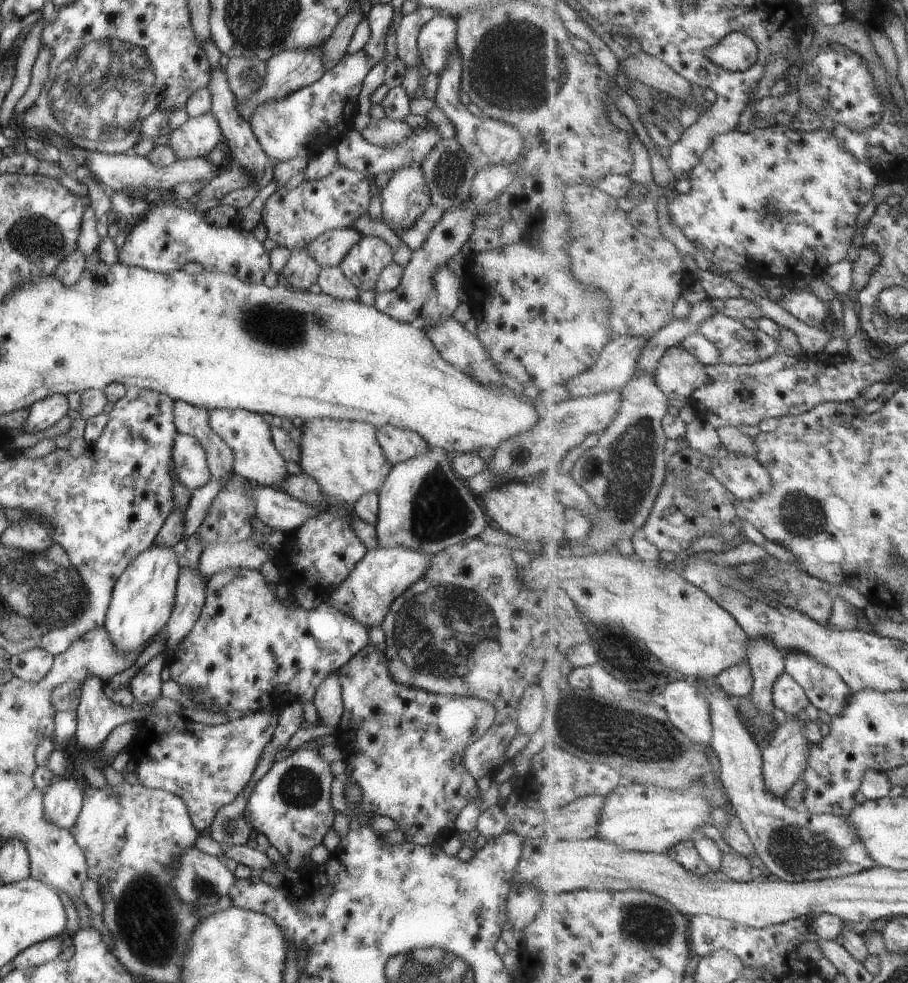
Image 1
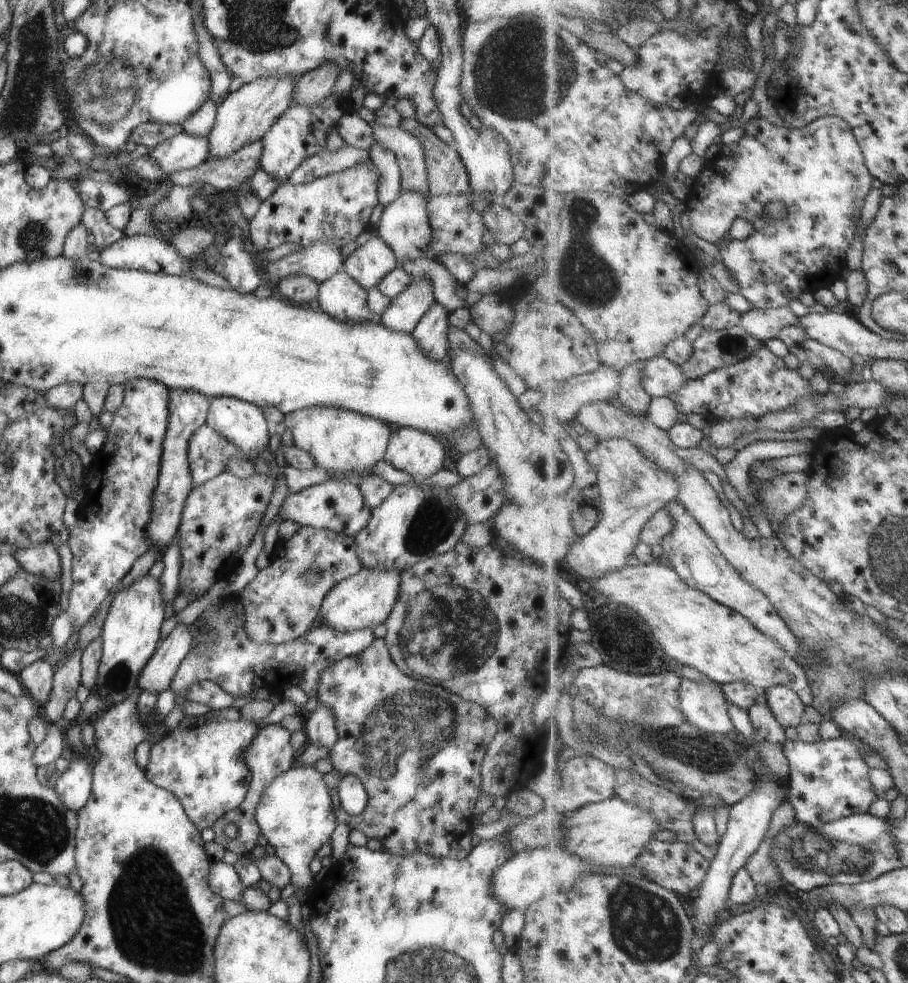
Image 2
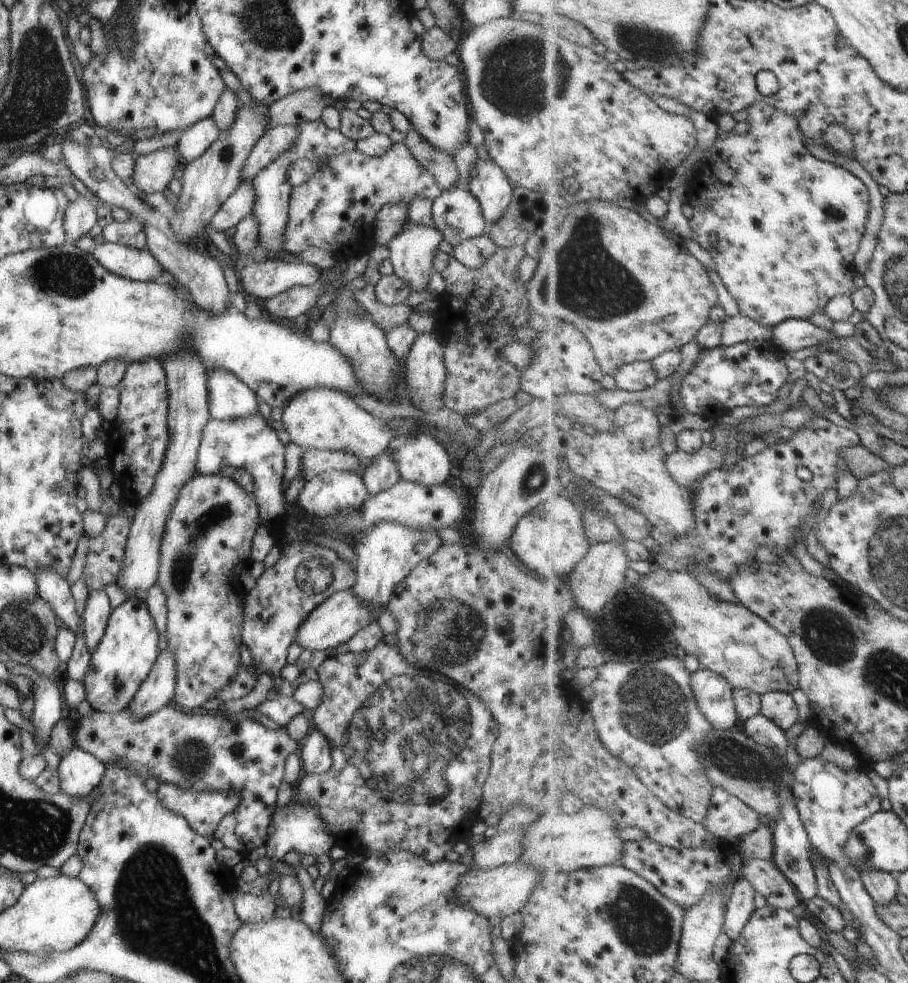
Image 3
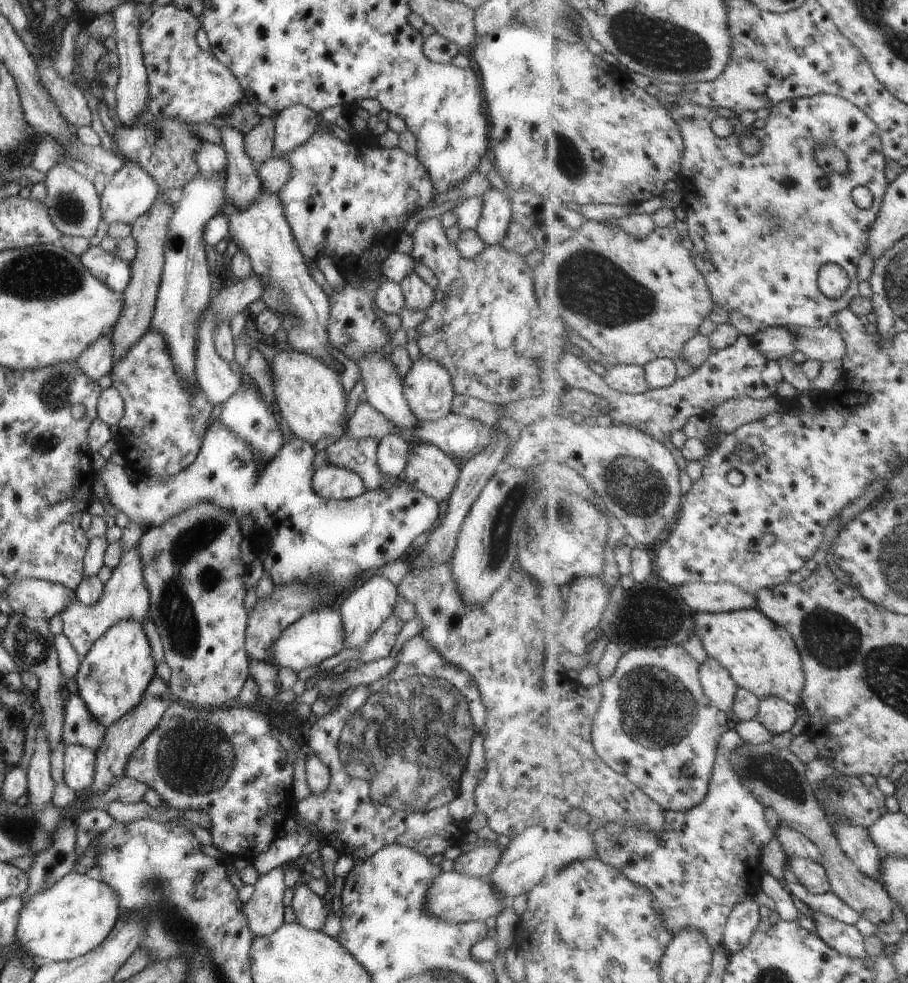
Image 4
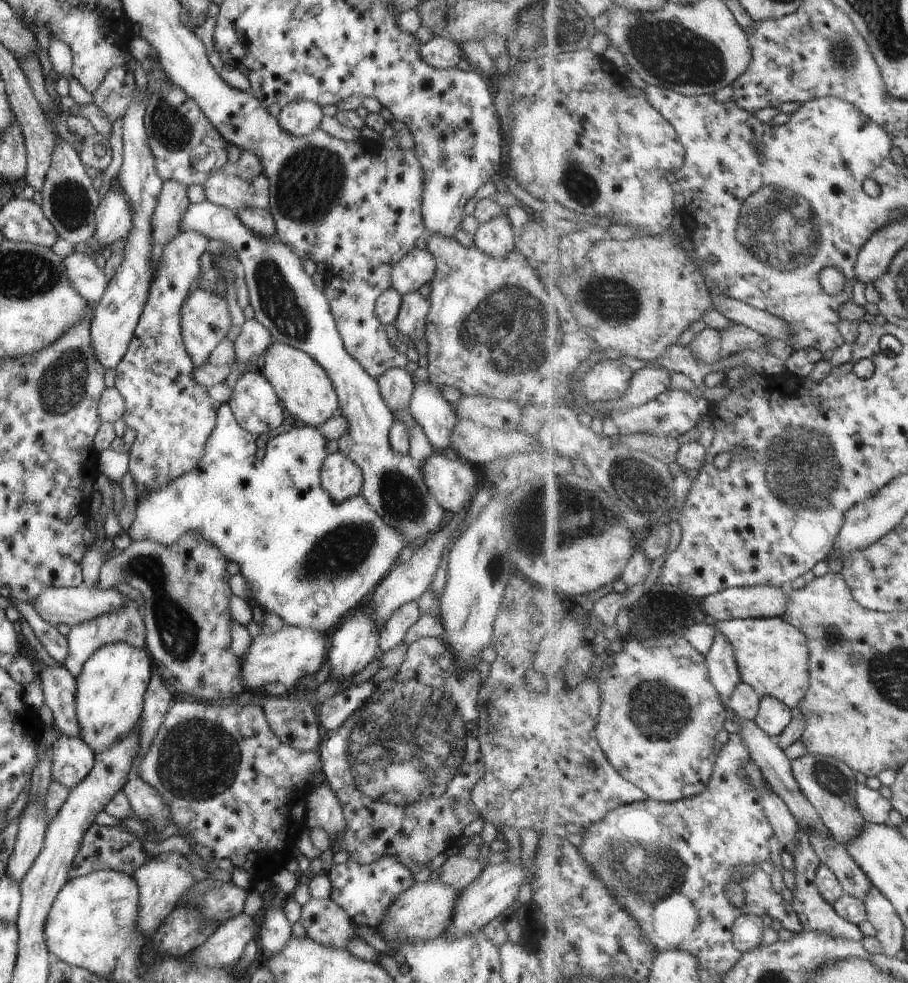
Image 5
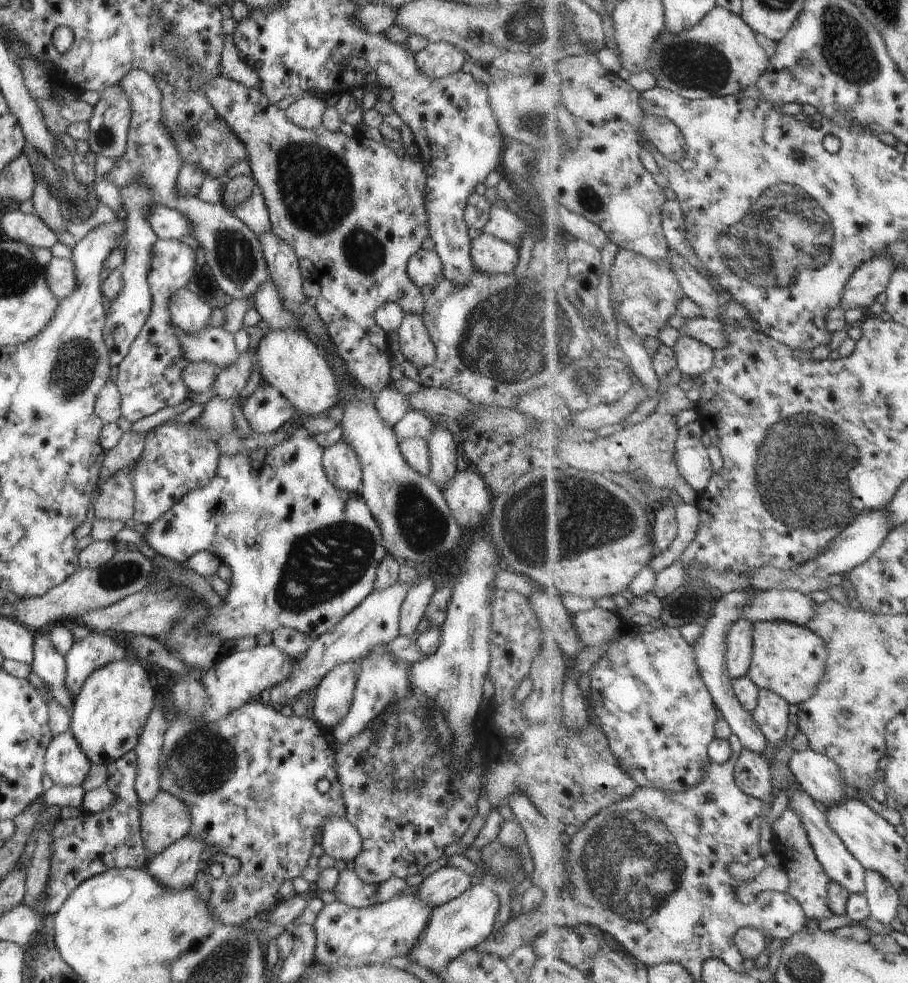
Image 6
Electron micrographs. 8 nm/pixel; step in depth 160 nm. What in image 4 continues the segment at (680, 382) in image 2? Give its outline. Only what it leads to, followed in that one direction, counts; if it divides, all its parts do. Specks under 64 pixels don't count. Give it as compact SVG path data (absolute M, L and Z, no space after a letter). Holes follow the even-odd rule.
M617 365L607 368L605 382L621 394L638 395L648 391L646 372L639 365Z

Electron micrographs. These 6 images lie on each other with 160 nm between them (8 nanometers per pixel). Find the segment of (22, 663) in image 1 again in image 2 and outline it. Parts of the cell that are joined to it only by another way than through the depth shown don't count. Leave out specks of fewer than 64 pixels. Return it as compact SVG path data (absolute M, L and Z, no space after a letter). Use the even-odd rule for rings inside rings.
M36 659L24 666L16 675L23 692L27 693L27 696L36 701L41 708L49 698L54 671L47 662Z

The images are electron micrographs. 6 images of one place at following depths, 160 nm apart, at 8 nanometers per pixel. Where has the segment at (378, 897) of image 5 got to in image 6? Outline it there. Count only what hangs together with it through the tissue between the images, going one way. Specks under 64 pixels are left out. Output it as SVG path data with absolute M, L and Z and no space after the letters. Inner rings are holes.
M345 868L338 874L337 884L332 891L340 903L362 909L374 904L376 887L359 880L353 871Z

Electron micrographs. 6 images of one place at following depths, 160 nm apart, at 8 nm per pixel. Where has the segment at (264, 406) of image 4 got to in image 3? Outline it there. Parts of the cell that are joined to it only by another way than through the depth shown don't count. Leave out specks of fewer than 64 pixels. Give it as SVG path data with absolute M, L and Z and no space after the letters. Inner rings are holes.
M259 412L239 419L209 419L202 430L195 472L199 475L215 475L227 465L246 470L252 478L252 490L256 495L259 521L274 525L282 520L286 508L281 490L284 445Z

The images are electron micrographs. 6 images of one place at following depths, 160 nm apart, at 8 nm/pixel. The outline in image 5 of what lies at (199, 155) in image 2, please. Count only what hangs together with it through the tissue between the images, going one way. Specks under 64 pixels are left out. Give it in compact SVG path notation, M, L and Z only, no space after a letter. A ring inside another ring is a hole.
M110 184L109 191L95 207L93 234L84 243L94 251L91 258L99 259L99 251L113 241L124 239L131 228L131 208L119 186Z

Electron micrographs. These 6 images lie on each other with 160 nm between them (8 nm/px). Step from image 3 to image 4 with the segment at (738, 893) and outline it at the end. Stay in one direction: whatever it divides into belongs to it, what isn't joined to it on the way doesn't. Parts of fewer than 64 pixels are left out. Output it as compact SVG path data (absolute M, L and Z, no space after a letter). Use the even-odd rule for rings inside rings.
M746 900L732 910L724 934L724 942L730 954L742 951L749 946L762 919L759 906L754 901Z

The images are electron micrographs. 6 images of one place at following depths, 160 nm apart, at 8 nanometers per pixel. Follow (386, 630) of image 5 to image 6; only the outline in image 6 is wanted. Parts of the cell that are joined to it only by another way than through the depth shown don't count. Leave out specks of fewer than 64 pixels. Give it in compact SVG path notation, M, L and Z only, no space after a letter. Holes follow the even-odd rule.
M425 577L417 581L407 591L400 604L400 619L398 620L398 634L410 636L419 620L424 616L424 610L434 593L434 578Z

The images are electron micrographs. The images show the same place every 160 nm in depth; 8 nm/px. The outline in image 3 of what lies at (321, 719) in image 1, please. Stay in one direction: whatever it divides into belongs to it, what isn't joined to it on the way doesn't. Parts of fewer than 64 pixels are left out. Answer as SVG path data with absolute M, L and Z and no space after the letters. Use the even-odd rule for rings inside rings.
M314 729L311 734L306 734L304 739L305 742L299 746L297 752L300 768L312 775L329 770L332 760L328 739L318 729Z

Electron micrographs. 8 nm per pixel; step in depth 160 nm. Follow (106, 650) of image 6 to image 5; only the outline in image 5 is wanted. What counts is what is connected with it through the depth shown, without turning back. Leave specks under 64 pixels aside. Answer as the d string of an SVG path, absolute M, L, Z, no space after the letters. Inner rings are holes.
M126 598L126 603L112 613L103 613L88 621L80 622L78 625L70 627L66 635L68 651L66 657L61 662L67 669L67 672L75 678L84 665L84 662L95 652L100 646L109 643L125 643L136 649L145 649L145 633L144 622L137 604Z

